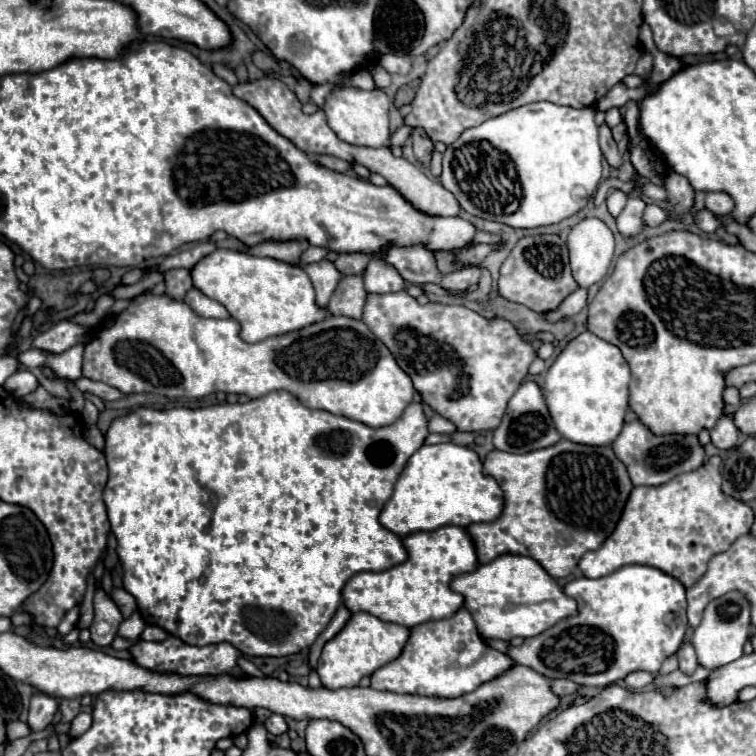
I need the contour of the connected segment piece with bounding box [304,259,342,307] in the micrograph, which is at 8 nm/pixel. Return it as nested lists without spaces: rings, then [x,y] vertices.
[[[322,259],[320,263],[308,263],[304,265],[304,271],[310,275],[314,289],[316,289],[316,301],[326,307],[330,295],[334,293],[338,281],[342,279],[342,273],[336,269],[336,265],[328,259]]]

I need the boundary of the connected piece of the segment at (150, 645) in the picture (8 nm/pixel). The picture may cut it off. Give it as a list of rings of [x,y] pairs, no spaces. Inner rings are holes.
[[[168,637],[162,643],[160,641],[140,641],[130,649],[134,661],[146,669],[152,671],[174,671],[180,675],[218,675],[218,673],[242,673],[236,665],[236,659],[240,657],[238,649],[230,643],[216,643],[206,647],[192,647],[184,643],[178,637]]]

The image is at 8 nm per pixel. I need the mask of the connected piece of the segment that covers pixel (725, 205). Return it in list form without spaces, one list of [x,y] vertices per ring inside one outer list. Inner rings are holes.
[[[706,193],[706,209],[716,215],[728,215],[734,209],[734,201],[728,193]]]

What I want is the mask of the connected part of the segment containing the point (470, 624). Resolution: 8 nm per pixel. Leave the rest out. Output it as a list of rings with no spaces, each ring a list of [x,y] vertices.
[[[460,609],[450,619],[428,621],[412,627],[412,635],[402,655],[372,673],[372,687],[378,691],[386,689],[392,693],[454,699],[474,691],[480,683],[488,683],[488,679],[496,679],[496,675],[508,671],[512,663],[514,661],[508,655],[488,647],[480,639],[470,613]]]

